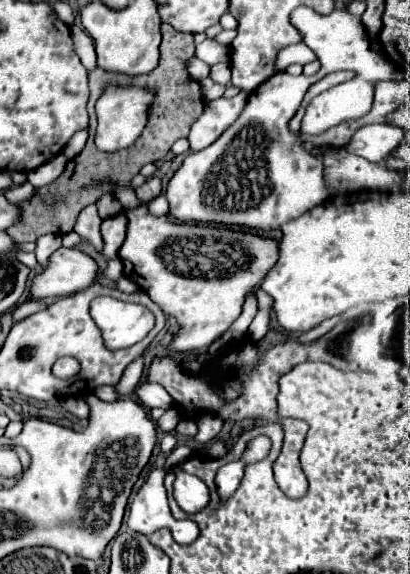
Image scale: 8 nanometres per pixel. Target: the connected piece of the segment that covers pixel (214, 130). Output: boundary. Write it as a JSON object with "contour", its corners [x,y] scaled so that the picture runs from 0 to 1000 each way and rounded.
{"contour":[[[583,160],[573,171],[559,174],[529,171],[505,178],[495,199],[471,213],[456,237],[456,244],[466,247],[466,261],[495,261],[515,254],[544,233],[544,226],[588,199],[593,185],[602,181],[602,167],[607,164]]]}

